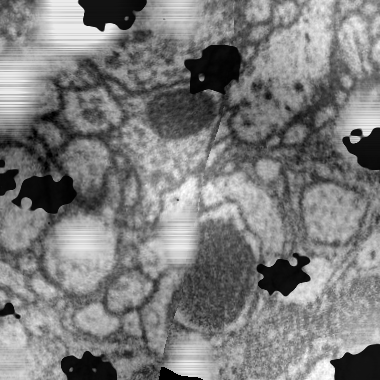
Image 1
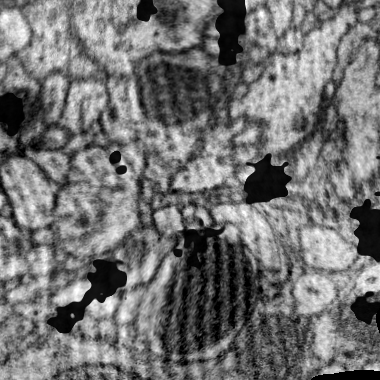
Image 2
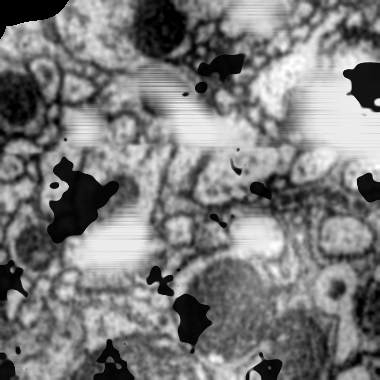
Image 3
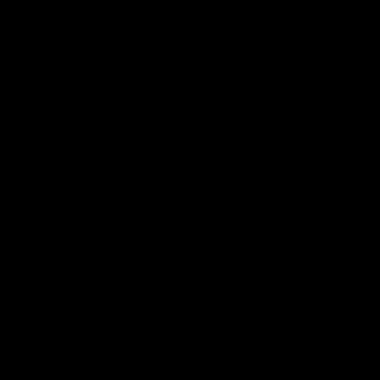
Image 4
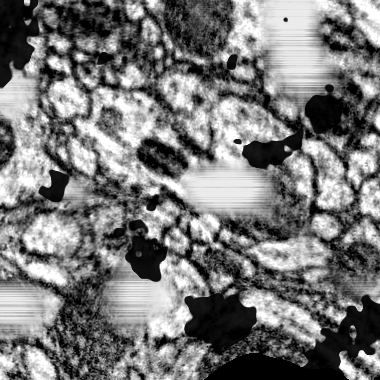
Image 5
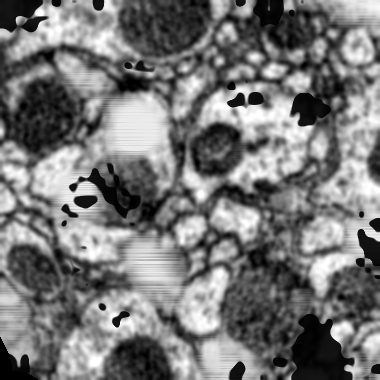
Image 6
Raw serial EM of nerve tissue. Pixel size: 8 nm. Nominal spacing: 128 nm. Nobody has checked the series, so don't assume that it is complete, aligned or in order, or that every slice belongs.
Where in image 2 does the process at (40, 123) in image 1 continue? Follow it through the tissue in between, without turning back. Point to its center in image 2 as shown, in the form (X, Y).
(54, 138)

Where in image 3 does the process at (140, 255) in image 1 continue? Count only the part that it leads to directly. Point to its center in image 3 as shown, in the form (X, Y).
(180, 230)

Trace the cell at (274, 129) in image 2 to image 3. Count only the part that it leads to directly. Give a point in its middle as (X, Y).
(293, 73)

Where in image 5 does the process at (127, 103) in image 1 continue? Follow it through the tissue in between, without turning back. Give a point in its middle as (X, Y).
(188, 97)

